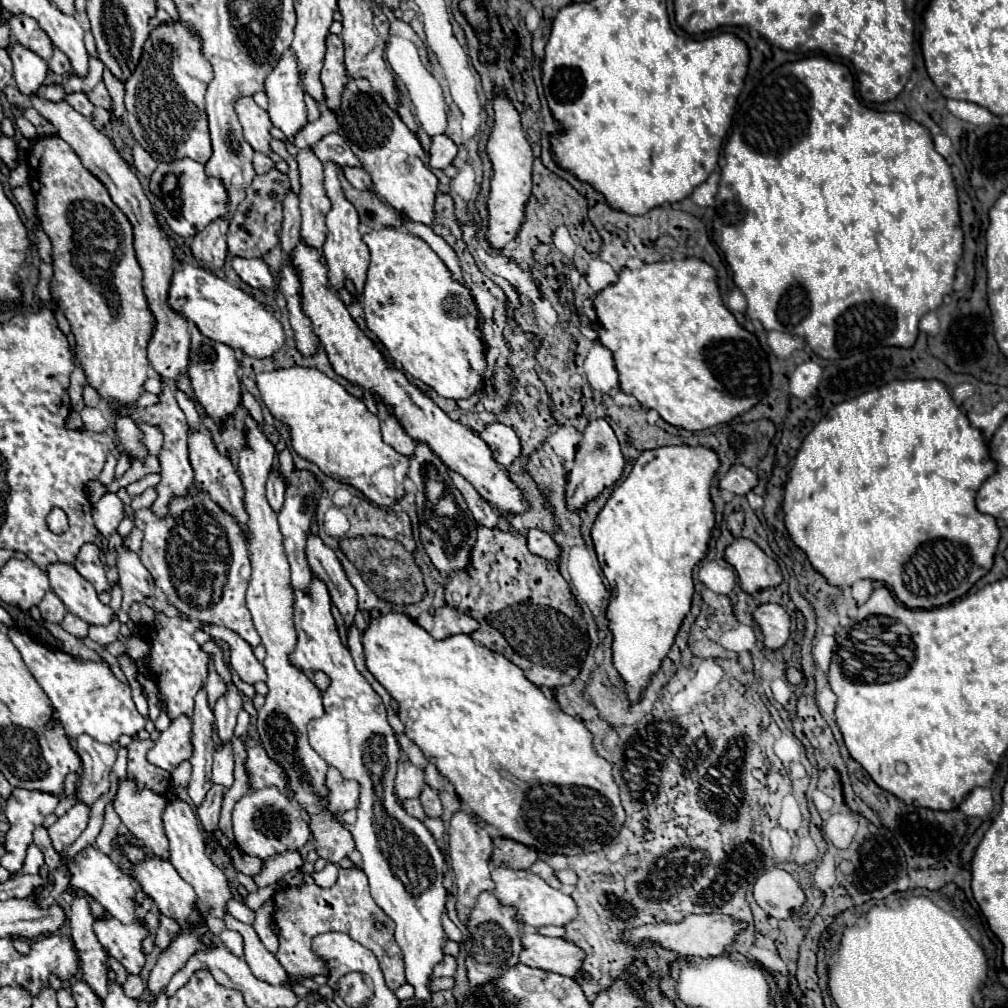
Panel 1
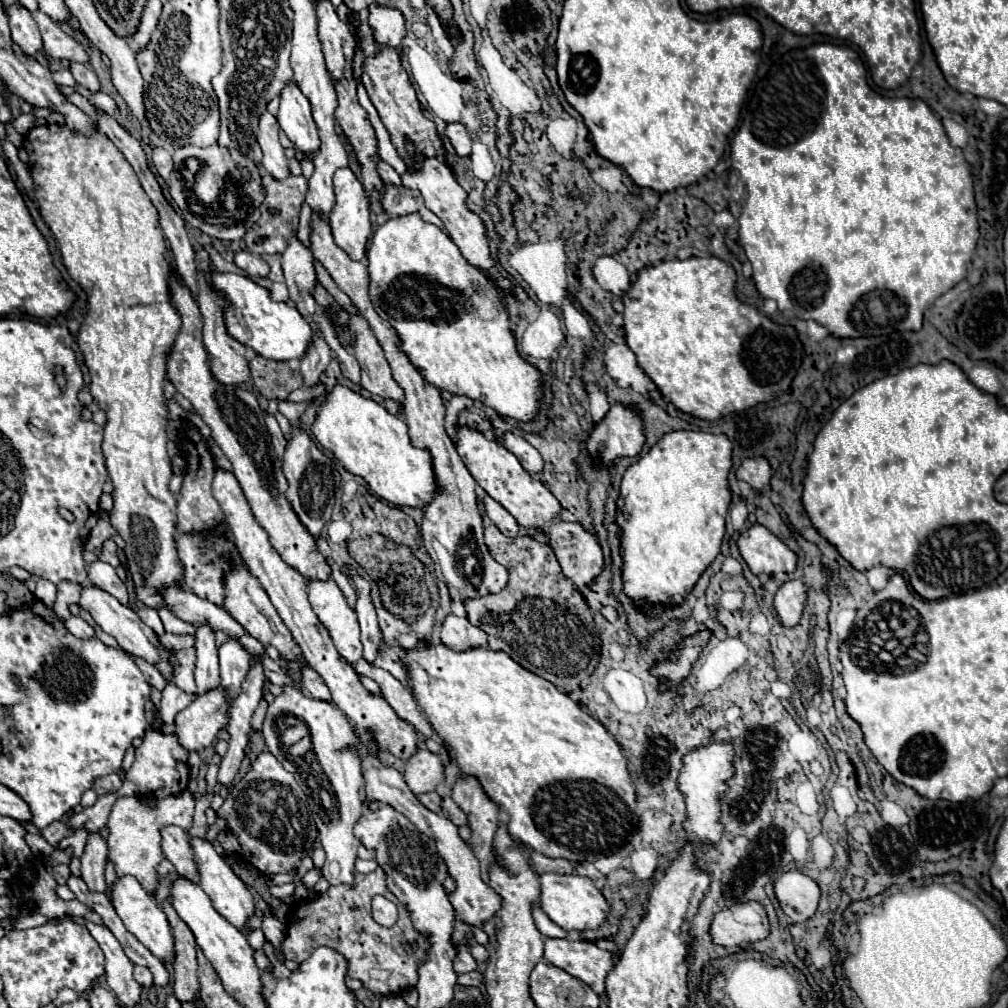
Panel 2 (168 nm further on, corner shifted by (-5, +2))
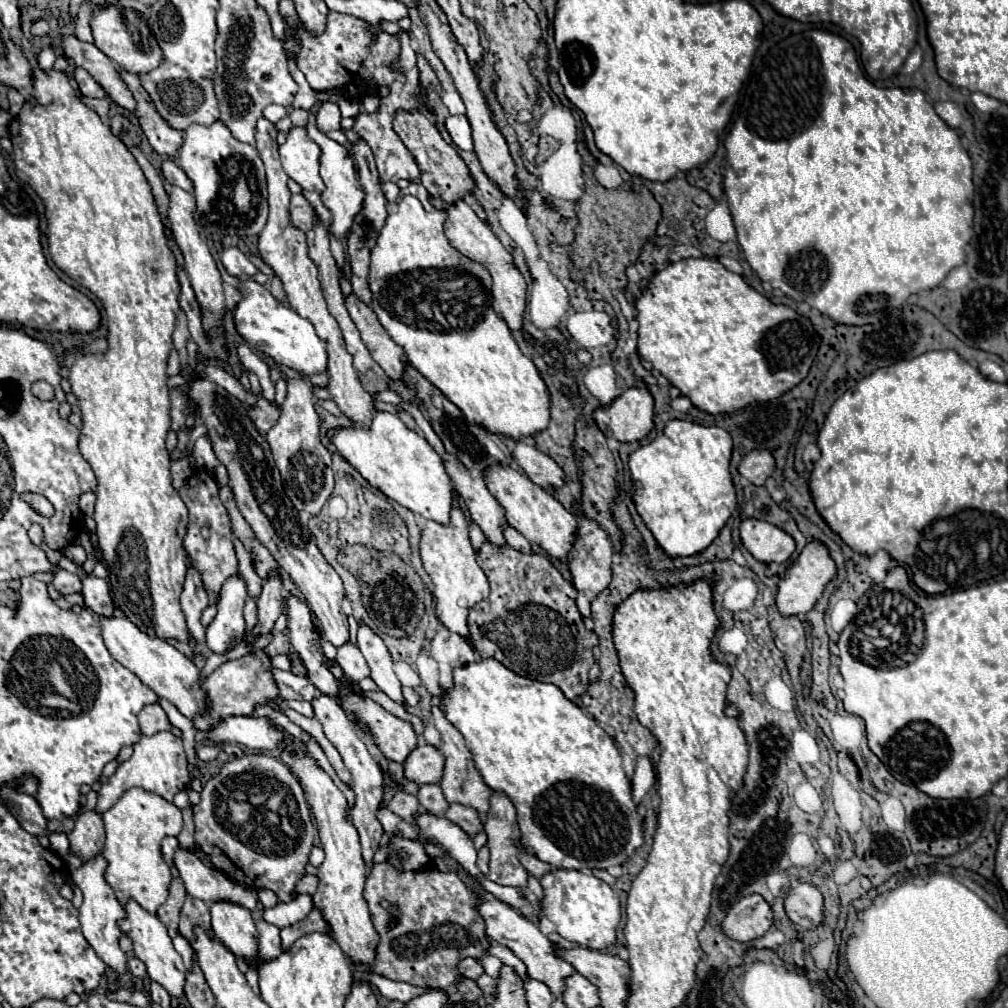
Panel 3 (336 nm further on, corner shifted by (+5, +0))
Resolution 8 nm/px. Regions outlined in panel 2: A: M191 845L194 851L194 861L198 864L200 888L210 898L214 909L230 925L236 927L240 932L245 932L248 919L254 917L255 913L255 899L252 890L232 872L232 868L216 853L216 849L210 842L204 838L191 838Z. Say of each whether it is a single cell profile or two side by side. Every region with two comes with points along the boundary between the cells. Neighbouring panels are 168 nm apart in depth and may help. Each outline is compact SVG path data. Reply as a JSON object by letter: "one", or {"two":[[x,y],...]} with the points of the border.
{"A":"one"}

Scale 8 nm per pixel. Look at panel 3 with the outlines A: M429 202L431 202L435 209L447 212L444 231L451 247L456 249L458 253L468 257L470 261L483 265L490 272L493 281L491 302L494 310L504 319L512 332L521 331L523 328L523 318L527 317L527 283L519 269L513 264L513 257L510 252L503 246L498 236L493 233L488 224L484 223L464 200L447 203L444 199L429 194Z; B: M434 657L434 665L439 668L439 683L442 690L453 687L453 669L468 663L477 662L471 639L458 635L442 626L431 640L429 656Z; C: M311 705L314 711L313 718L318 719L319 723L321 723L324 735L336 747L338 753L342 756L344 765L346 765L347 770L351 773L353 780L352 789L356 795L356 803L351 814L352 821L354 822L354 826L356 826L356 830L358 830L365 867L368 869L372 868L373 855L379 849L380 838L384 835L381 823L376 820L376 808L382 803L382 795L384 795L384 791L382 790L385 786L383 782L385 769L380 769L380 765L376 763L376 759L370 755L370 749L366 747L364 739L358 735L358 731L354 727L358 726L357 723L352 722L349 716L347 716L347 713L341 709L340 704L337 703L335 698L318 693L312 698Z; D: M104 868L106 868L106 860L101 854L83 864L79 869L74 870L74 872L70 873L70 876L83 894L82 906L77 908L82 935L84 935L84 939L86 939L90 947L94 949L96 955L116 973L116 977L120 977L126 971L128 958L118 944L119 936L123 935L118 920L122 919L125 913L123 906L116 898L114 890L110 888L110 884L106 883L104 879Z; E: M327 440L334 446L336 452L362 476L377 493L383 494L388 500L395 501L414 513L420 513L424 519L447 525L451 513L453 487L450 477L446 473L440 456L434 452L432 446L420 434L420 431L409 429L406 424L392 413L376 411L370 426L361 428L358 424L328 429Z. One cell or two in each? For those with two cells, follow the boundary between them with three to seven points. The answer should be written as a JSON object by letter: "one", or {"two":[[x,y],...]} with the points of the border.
{"A":"one","B":"one","C":"one","D":"one","E":"one"}

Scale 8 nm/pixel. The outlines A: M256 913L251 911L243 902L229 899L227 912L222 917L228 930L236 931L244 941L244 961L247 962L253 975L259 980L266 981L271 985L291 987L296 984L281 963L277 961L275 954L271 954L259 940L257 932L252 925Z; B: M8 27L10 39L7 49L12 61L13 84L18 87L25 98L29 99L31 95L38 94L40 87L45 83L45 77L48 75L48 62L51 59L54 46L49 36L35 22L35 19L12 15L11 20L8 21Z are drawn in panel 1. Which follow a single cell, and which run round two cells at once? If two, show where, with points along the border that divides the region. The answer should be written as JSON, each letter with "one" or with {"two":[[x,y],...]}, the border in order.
{"A":{"two":[[227,912],[230,912],[238,920],[251,924]]},"B":{"two":[[9,51],[16,44],[22,45],[47,62]]}}

